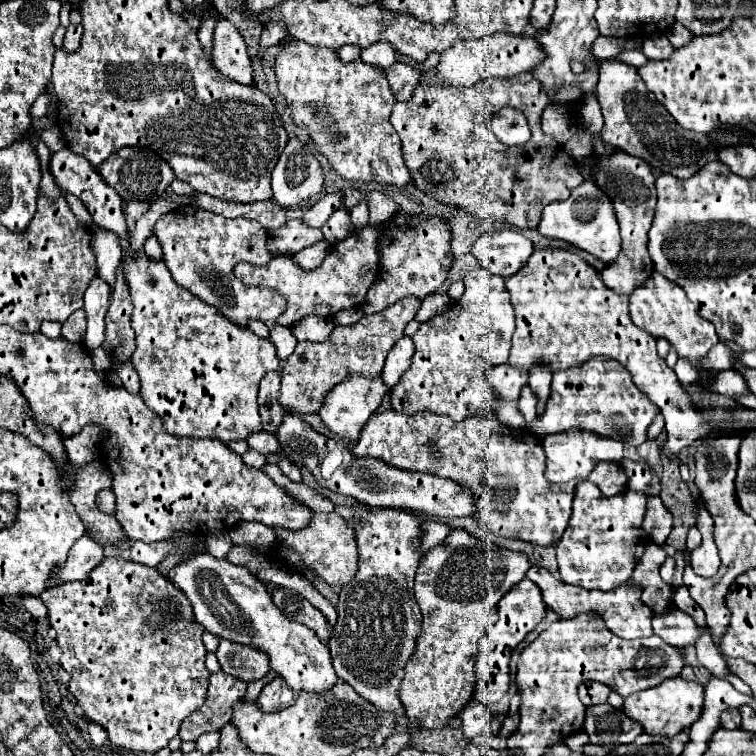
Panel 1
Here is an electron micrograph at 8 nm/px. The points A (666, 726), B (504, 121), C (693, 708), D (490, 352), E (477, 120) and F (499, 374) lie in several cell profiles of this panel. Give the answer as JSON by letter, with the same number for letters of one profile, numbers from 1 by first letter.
{"A":1,"B":2,"C":1,"D":3,"E":4,"F":5}

